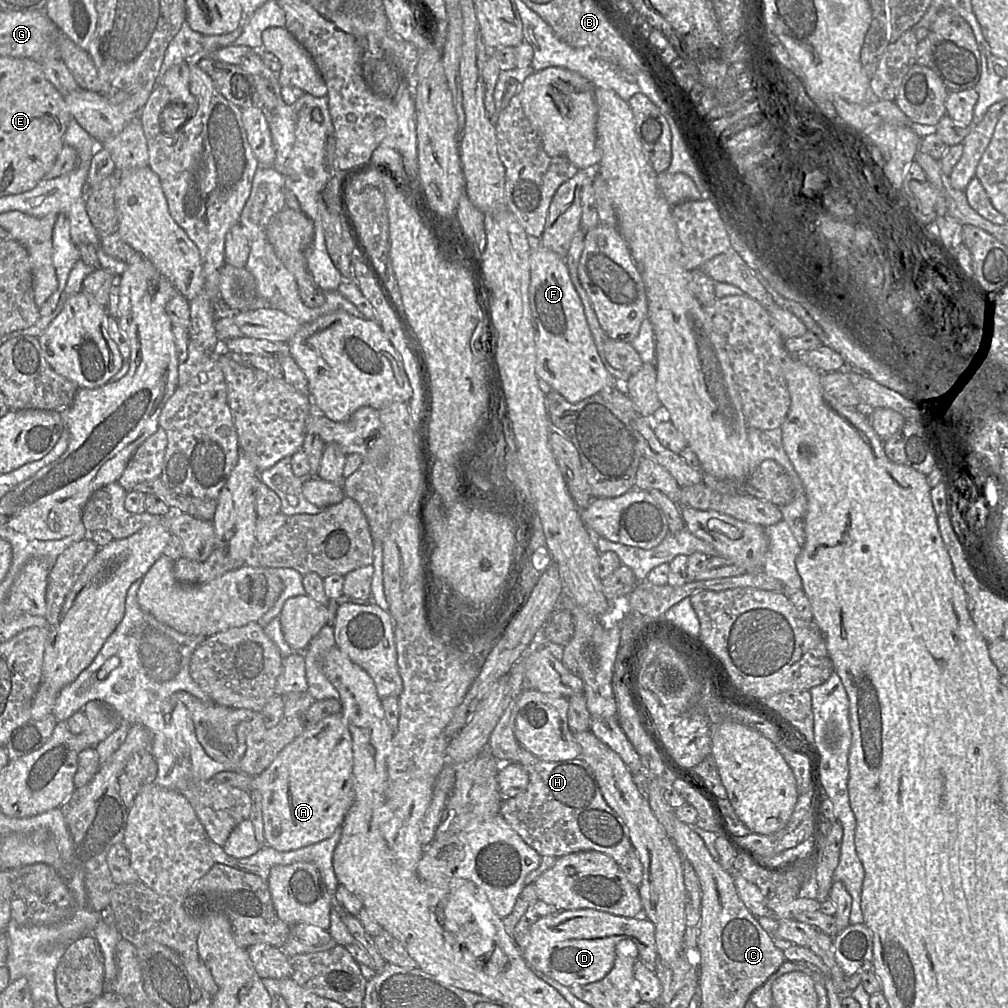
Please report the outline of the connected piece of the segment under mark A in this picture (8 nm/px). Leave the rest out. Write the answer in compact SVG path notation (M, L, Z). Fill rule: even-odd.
M336 713L323 718L286 746L262 773L255 777L239 771L220 772L214 781L227 784L252 794L260 795L263 830L267 846L277 851L291 851L326 840L336 830L340 830L343 820L355 799L352 775L353 749L352 735L343 714Z

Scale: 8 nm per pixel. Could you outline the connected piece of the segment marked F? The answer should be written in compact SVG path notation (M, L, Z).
M539 238L530 239L532 240L532 250L529 256L530 283L528 294L535 327L535 372L539 380L546 384L551 391L558 392L570 403L577 403L606 387L615 386L617 380L608 372L597 352L584 313L584 306L572 281L566 258L540 245Z

